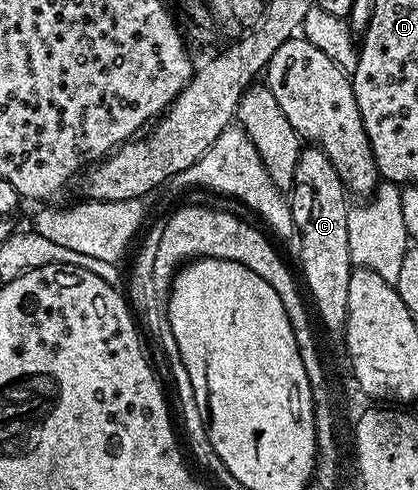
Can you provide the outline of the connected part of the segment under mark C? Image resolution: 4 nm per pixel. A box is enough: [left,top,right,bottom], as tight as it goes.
[288,147,352,331]

